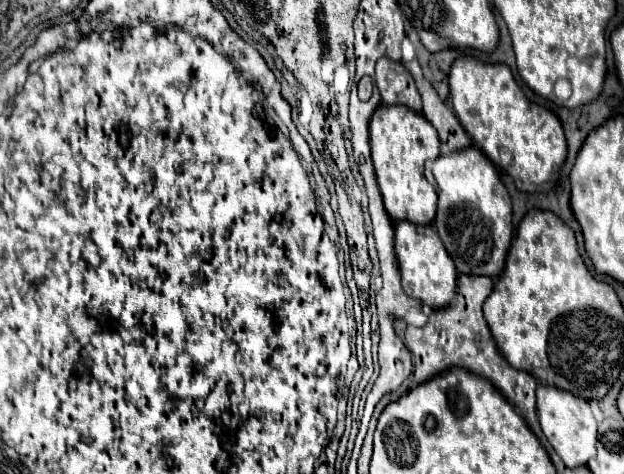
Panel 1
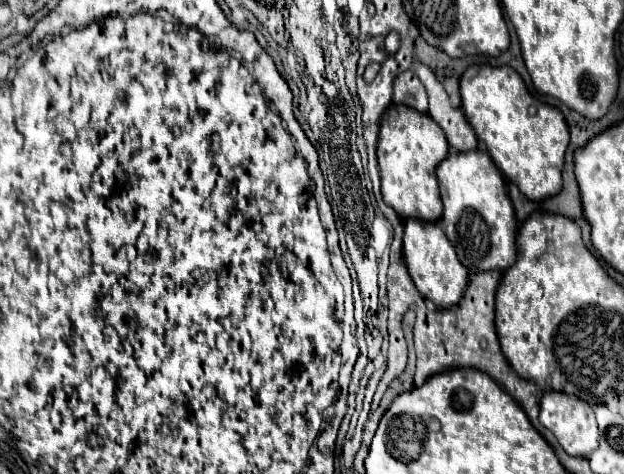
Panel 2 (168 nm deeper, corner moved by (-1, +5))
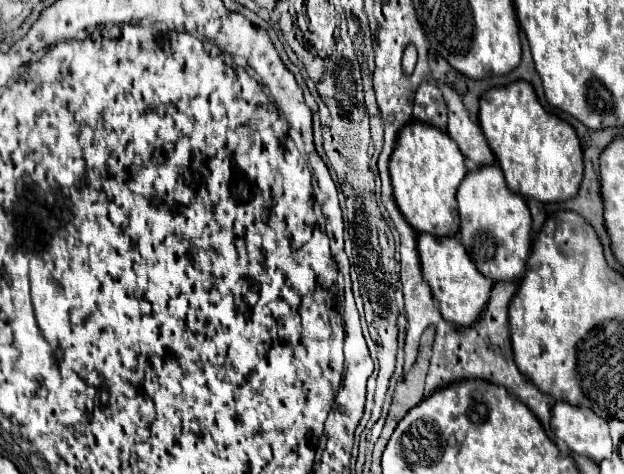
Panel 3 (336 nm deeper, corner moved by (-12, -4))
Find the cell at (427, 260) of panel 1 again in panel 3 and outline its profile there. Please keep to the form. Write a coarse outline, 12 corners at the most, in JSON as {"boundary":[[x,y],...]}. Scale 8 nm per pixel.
{"boundary":[[420,234],[424,278],[444,320],[472,326],[492,278],[458,238]]}

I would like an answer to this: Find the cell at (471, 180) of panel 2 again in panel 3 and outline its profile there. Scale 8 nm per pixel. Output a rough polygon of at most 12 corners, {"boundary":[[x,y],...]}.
{"boundary":[[500,166],[458,186],[462,244],[496,282],[522,278],[532,246],[526,200]]}

